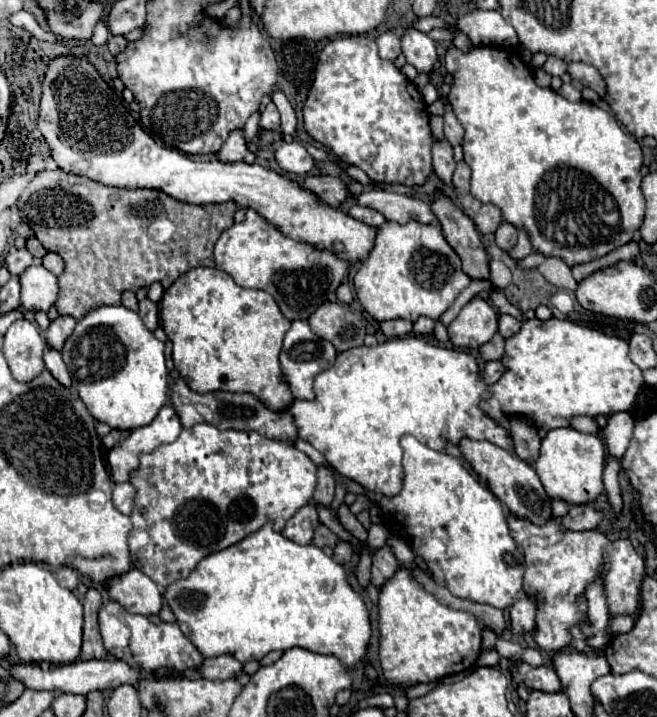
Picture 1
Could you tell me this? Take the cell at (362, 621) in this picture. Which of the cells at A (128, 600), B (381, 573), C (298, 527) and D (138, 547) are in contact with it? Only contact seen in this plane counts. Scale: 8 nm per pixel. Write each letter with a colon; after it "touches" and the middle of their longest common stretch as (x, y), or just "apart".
A: touches (164, 596)
B: apart
C: touches (292, 539)
D: touches (224, 550)

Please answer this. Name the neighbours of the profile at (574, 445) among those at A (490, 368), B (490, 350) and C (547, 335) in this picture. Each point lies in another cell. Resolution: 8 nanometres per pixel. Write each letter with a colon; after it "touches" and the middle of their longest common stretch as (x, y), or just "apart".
A: apart
B: apart
C: touches (557, 427)

